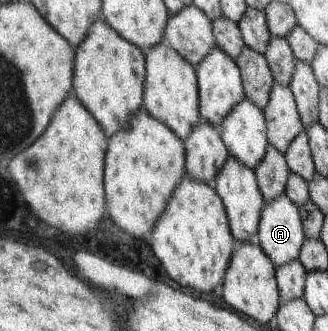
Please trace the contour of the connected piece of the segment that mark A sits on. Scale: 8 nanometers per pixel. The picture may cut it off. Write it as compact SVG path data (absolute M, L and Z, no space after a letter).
M286 195L266 203L256 242L266 251L275 267L298 261L306 238L301 221L298 208Z

